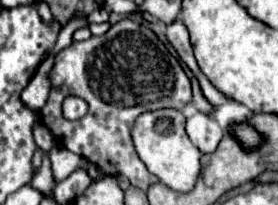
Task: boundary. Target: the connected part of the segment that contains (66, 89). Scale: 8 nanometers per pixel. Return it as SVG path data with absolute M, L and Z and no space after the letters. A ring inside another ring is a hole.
M120 19L100 37L92 35L86 41L74 41L72 45L68 45L56 55L56 65L50 71L50 79L52 79L52 89L44 109L40 109L40 121L44 121L44 125L58 139L60 145L88 159L90 163L98 165L108 175L120 175L120 173L126 175L134 187L148 189L148 185L158 183L158 177L152 175L142 163L142 159L138 157L130 139L130 131L138 115L146 111L166 109L166 107L182 109L186 103L190 103L192 91L190 91L190 79L186 77L182 65L178 63L176 57L168 53L166 45L154 35L152 29L140 23L134 23L132 19ZM68 95L76 95L88 103L88 113L82 119L76 119L76 121L64 119L62 101Z

